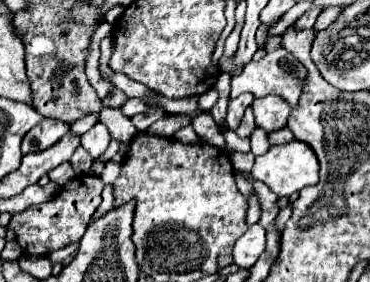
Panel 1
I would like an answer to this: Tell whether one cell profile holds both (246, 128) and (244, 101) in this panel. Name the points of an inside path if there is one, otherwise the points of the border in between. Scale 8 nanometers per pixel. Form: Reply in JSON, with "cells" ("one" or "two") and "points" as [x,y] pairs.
{"cells":"two","points":[[235,131],[239,128],[239,125],[241,124],[243,117],[245,116],[245,111],[249,108],[250,105],[252,105]]}

